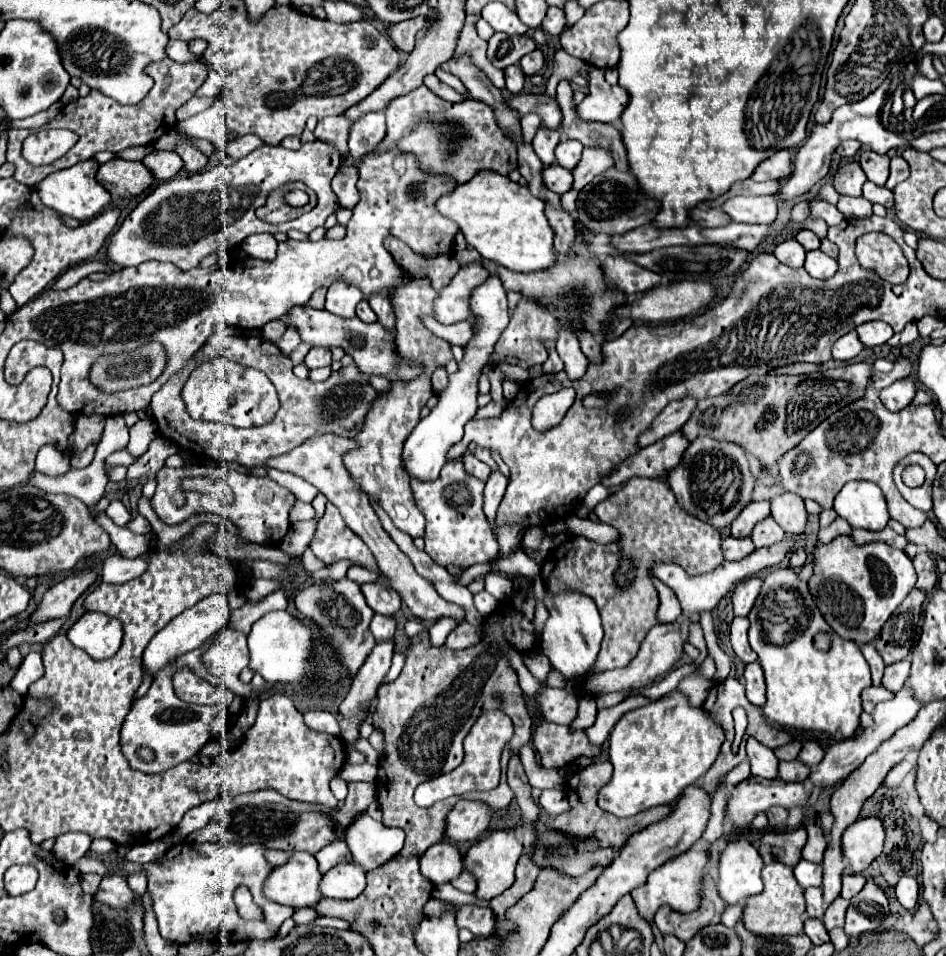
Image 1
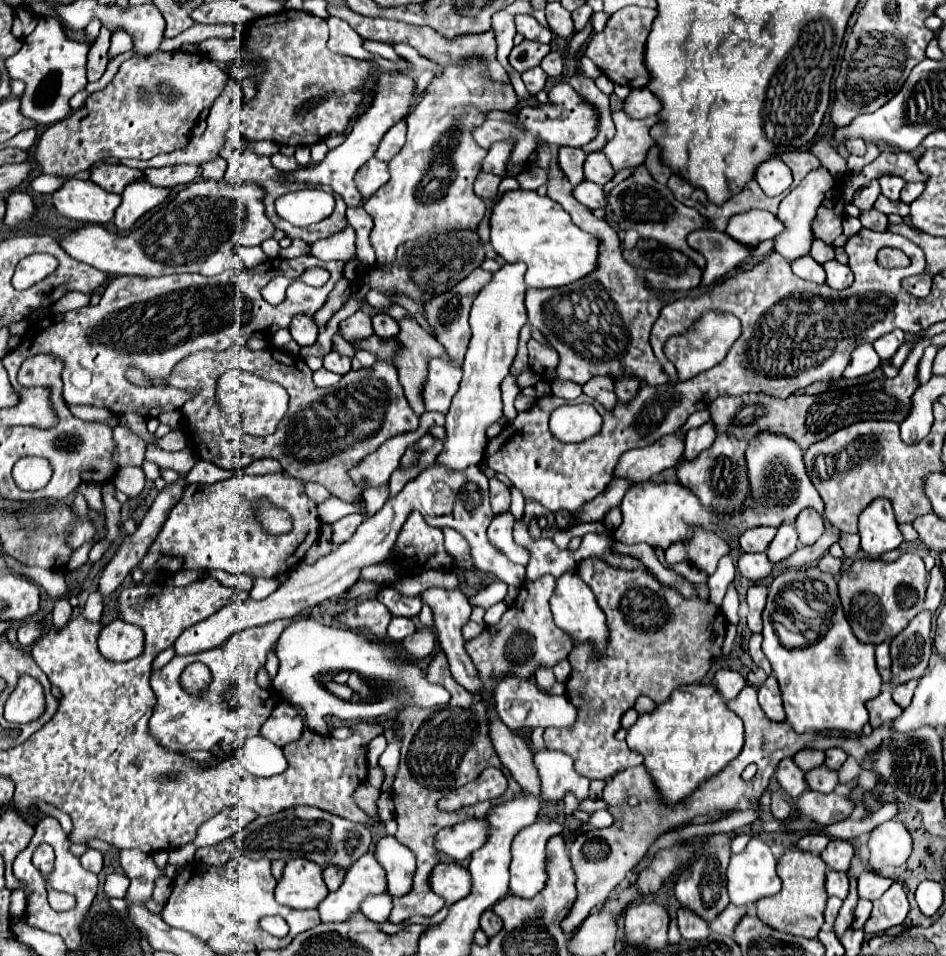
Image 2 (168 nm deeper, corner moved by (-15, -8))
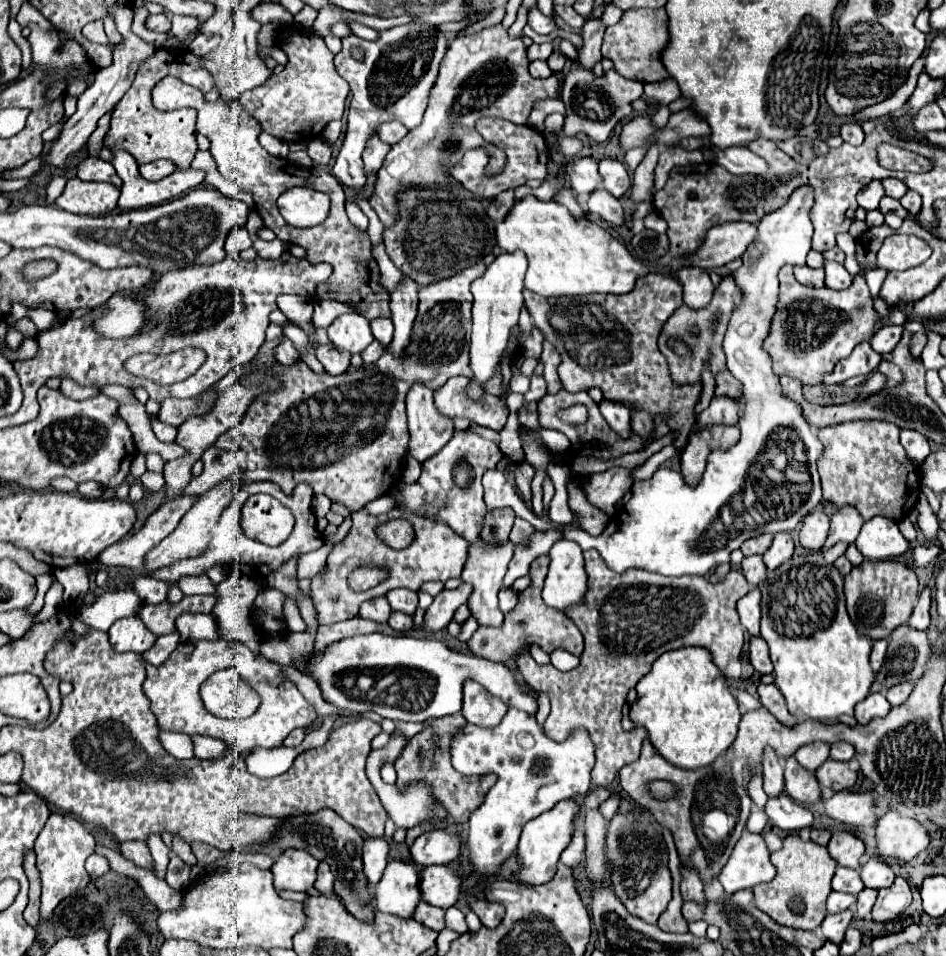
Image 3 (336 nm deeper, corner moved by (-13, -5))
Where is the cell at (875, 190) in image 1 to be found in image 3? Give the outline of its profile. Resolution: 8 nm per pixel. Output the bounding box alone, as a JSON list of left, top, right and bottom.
[879,197,909,219]

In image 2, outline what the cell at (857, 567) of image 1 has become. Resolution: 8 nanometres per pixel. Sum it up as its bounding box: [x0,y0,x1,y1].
[839,554,927,644]

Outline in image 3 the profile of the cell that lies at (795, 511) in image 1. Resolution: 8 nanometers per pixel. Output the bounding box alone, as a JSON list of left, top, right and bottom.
[799,511,829,551]

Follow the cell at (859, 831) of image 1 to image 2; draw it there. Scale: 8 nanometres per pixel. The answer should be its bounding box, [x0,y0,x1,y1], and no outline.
[869,820,911,872]

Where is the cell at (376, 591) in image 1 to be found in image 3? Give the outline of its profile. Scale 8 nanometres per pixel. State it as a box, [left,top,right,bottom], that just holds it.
[389,589,417,615]

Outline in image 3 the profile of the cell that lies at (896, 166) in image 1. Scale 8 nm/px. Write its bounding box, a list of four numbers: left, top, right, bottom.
[901,191,921,217]

